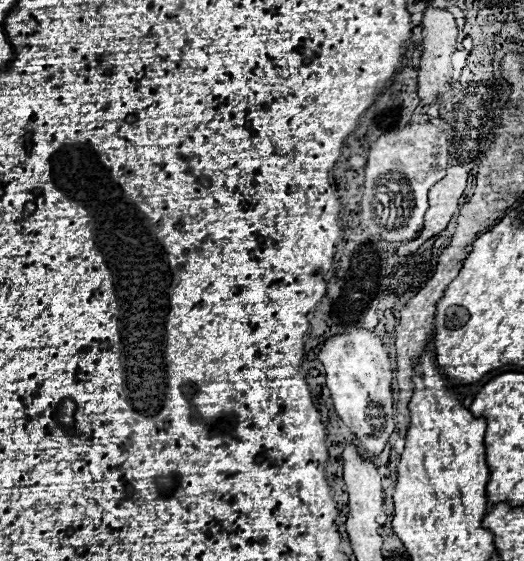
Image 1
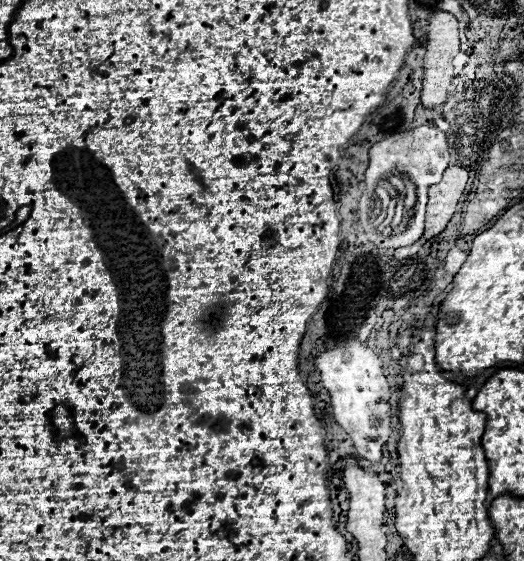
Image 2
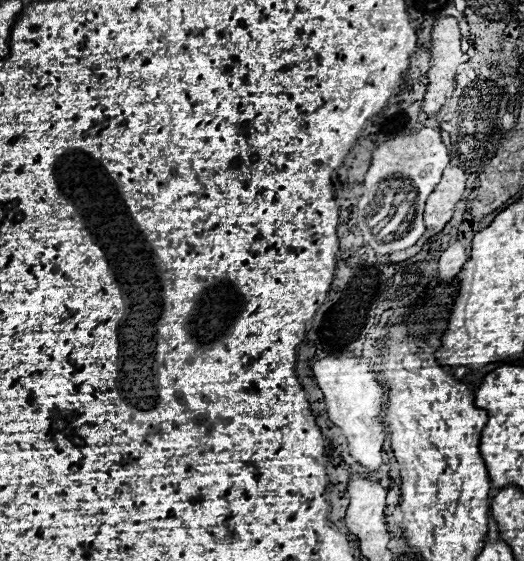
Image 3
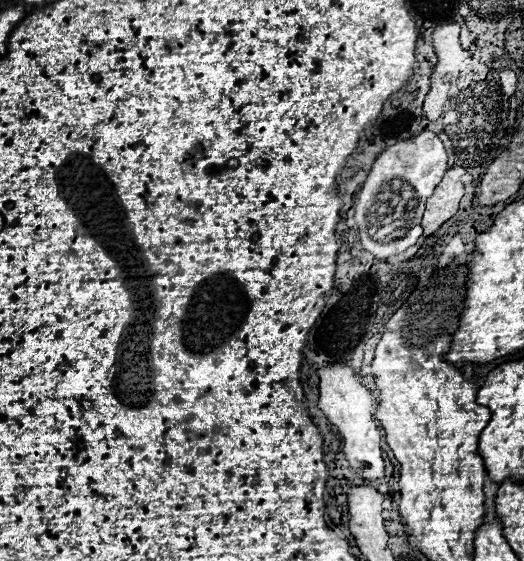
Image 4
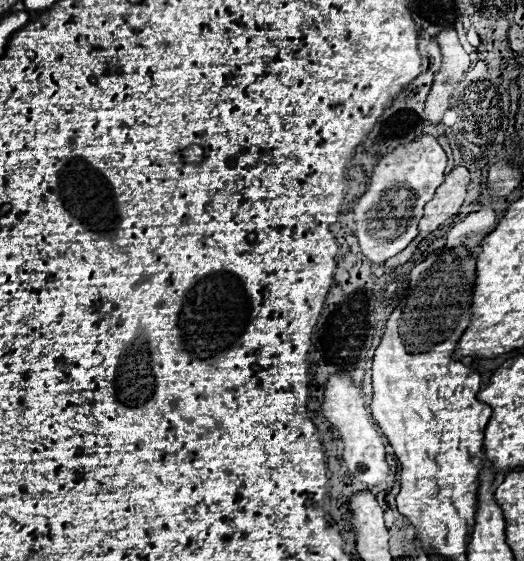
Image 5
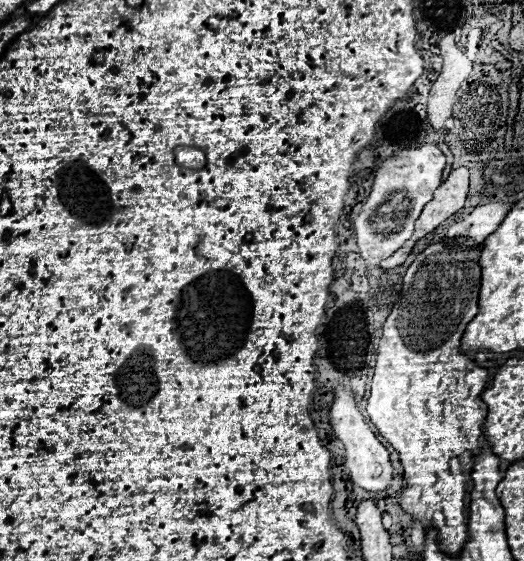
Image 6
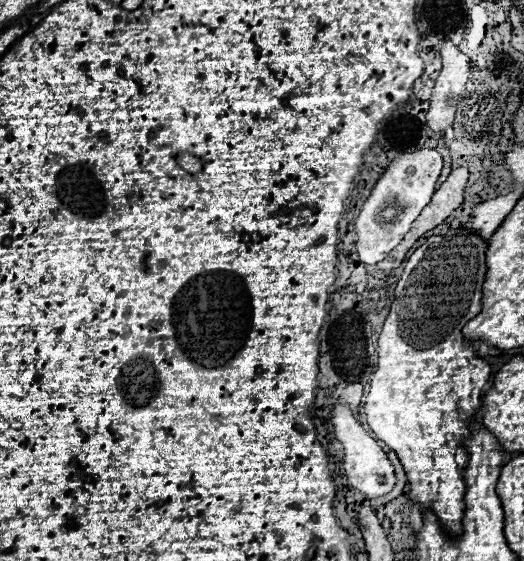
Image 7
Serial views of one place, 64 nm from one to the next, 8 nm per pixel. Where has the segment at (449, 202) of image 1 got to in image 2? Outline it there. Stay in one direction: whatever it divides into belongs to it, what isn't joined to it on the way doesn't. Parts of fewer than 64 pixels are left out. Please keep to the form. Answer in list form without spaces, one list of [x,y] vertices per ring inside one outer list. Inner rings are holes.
[[[460,166],[446,168],[442,182],[434,184],[428,192],[430,200],[428,200],[428,208],[426,208],[426,230],[424,230],[422,238],[406,248],[398,248],[394,252],[396,260],[414,256],[426,240],[430,240],[432,236],[440,234],[446,228],[446,224],[450,222],[450,218],[456,210],[456,204],[466,188],[466,182],[468,182],[468,172],[464,168],[460,168]]]

